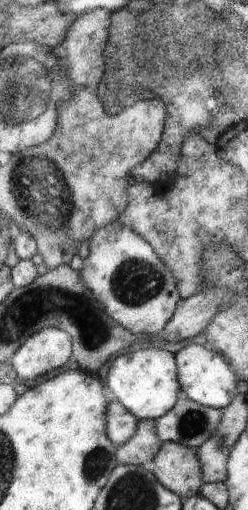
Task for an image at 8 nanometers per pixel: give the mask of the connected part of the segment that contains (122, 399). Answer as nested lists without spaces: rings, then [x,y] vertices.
[[[157,345],[121,355],[108,368],[107,392],[137,419],[156,421],[176,406],[181,390],[179,370],[173,349]]]

